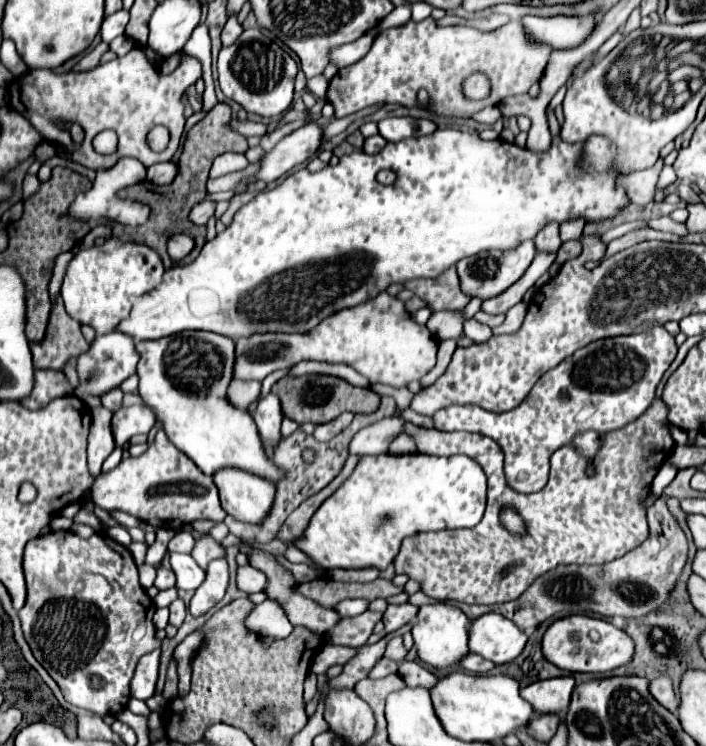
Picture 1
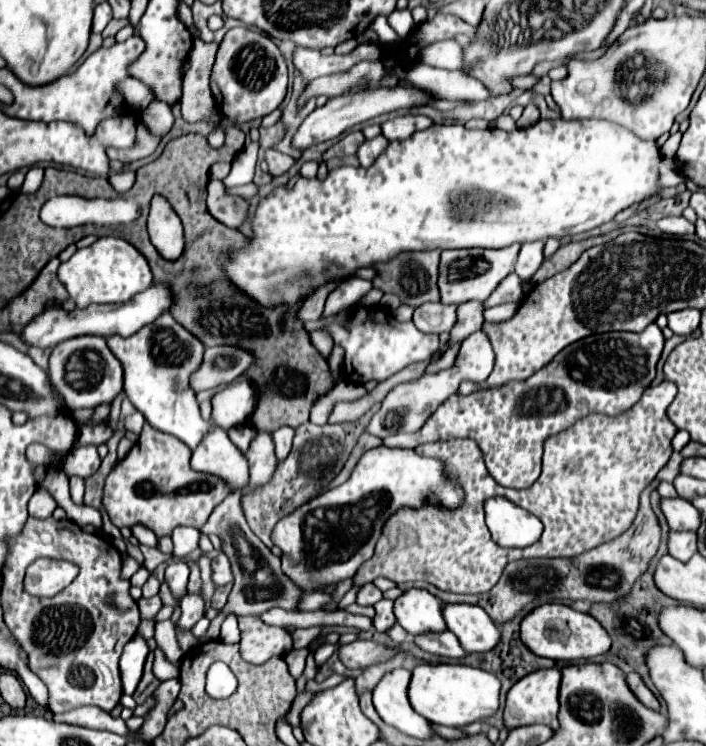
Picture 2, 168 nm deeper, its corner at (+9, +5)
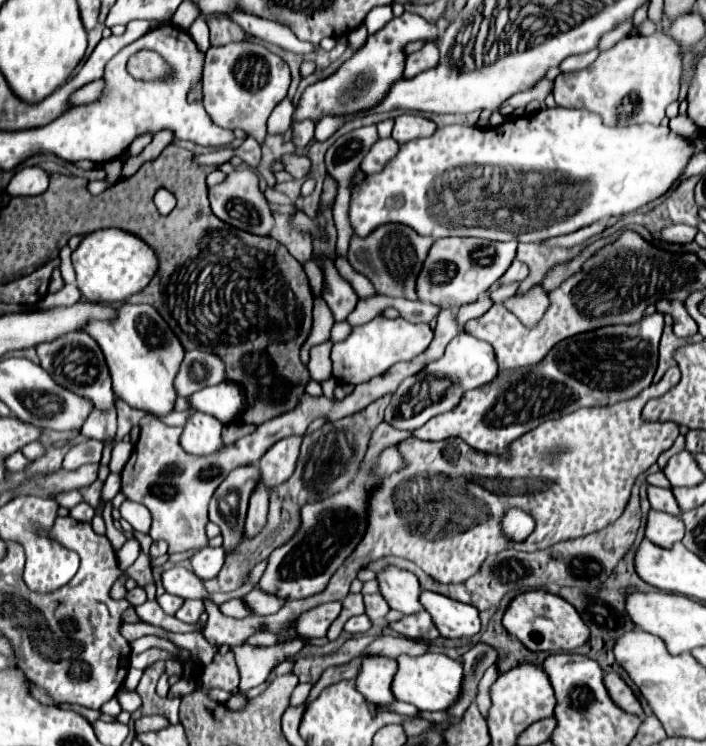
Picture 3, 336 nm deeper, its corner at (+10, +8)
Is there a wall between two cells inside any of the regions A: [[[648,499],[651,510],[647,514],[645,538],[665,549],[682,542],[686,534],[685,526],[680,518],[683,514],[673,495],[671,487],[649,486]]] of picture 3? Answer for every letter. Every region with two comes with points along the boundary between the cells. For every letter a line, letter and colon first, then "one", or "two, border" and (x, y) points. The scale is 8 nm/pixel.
A: two, border (651, 509), (674, 514), (679, 518)

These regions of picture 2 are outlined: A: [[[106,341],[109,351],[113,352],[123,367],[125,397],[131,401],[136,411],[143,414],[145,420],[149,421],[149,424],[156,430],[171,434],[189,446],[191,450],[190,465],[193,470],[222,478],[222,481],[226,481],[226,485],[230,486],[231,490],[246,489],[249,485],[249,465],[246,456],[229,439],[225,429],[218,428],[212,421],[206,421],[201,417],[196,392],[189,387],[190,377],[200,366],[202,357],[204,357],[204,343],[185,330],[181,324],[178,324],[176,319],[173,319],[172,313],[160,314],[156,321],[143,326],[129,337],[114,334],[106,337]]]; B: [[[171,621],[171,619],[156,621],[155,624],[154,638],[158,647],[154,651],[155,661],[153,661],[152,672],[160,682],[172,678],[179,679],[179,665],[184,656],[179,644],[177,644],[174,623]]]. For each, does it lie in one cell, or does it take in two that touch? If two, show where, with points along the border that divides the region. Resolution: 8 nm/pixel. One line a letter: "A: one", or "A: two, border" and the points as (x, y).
A: two, border (215, 426), (202, 438), (191, 451)
B: two, border (157, 647), (172, 663), (178, 666)

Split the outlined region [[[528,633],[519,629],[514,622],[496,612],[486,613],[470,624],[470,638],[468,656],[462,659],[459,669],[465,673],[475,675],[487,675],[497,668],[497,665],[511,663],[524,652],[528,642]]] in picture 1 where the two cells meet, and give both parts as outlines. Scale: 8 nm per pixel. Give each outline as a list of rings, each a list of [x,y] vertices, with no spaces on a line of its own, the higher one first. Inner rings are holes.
[[[496,612],[486,613],[470,624],[471,653],[497,665],[511,663],[524,652],[528,633]]]
[[[471,652],[462,659],[461,665],[459,665],[459,669],[465,673],[481,676],[491,674],[495,668],[497,668],[497,664]]]

